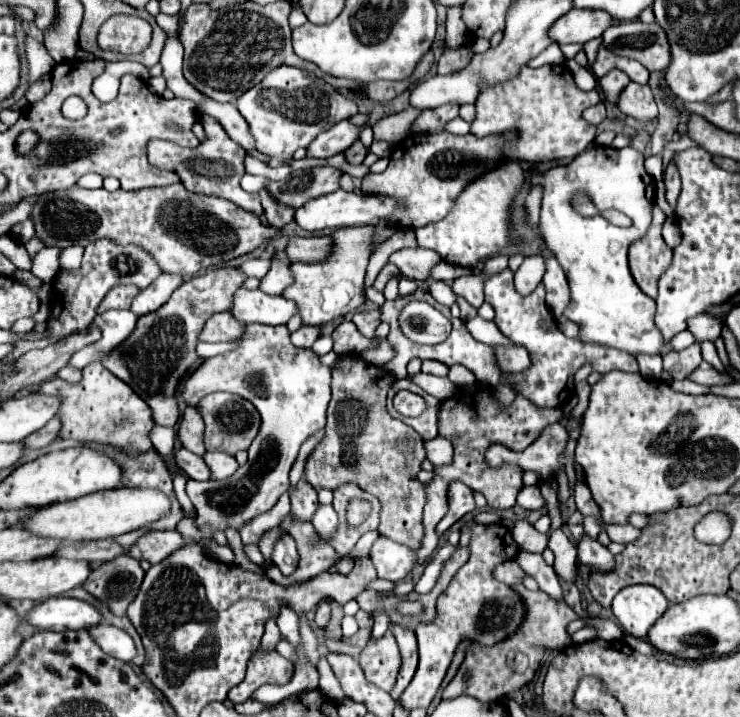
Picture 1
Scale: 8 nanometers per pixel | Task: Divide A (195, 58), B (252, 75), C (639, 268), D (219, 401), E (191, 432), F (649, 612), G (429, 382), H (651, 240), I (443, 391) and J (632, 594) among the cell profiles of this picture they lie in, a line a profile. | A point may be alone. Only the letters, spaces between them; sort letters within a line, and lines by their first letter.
A B
C H
D
E
F J
G I

